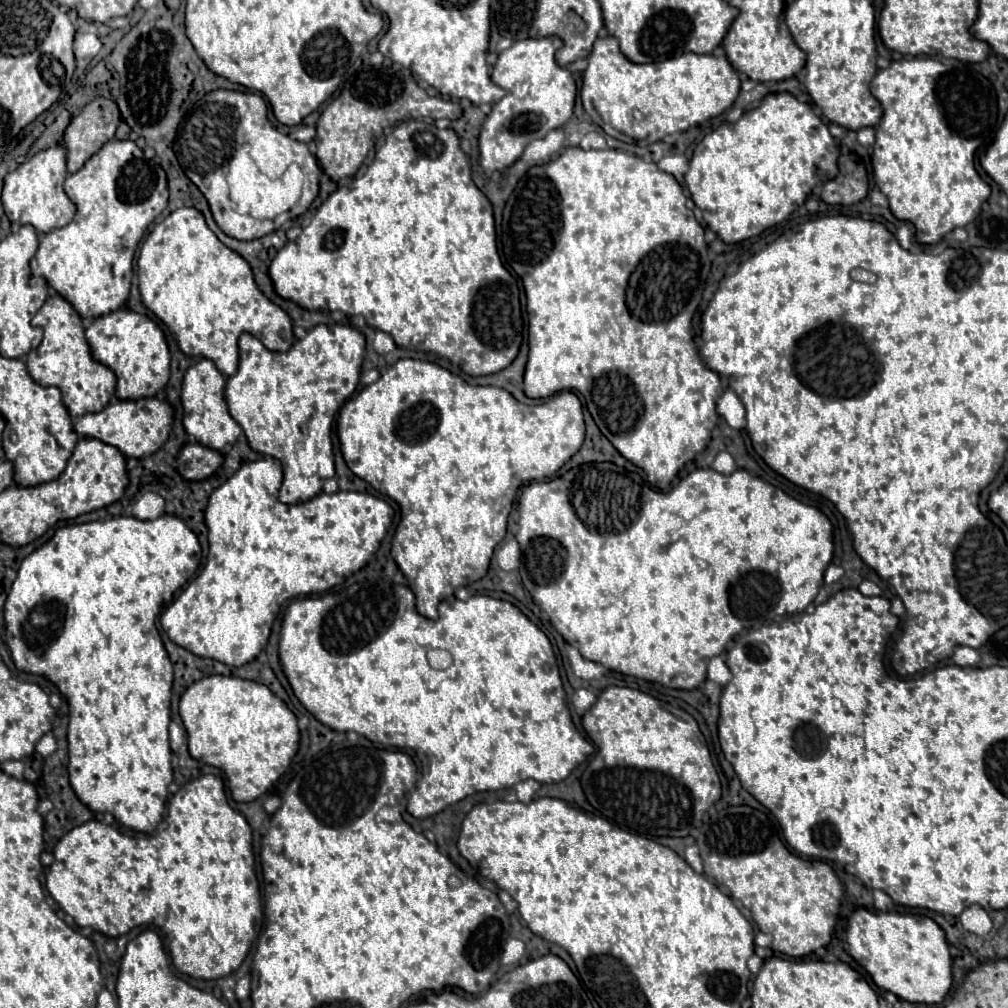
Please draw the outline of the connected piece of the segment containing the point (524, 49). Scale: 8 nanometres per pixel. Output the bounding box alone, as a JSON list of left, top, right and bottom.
[479,37,577,175]

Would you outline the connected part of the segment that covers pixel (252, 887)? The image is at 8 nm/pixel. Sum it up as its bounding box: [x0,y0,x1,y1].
[47,775,263,979]

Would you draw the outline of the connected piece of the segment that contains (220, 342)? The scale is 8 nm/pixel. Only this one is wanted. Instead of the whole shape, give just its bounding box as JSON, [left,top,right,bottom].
[137,207,295,377]

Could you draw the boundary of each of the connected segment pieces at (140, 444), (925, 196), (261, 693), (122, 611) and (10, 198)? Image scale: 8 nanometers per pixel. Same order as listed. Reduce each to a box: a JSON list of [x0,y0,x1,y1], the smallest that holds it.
[[75,397,173,457],[871,57,997,245],[179,675,299,803],[5,515,201,833],[3,145,75,233]]

